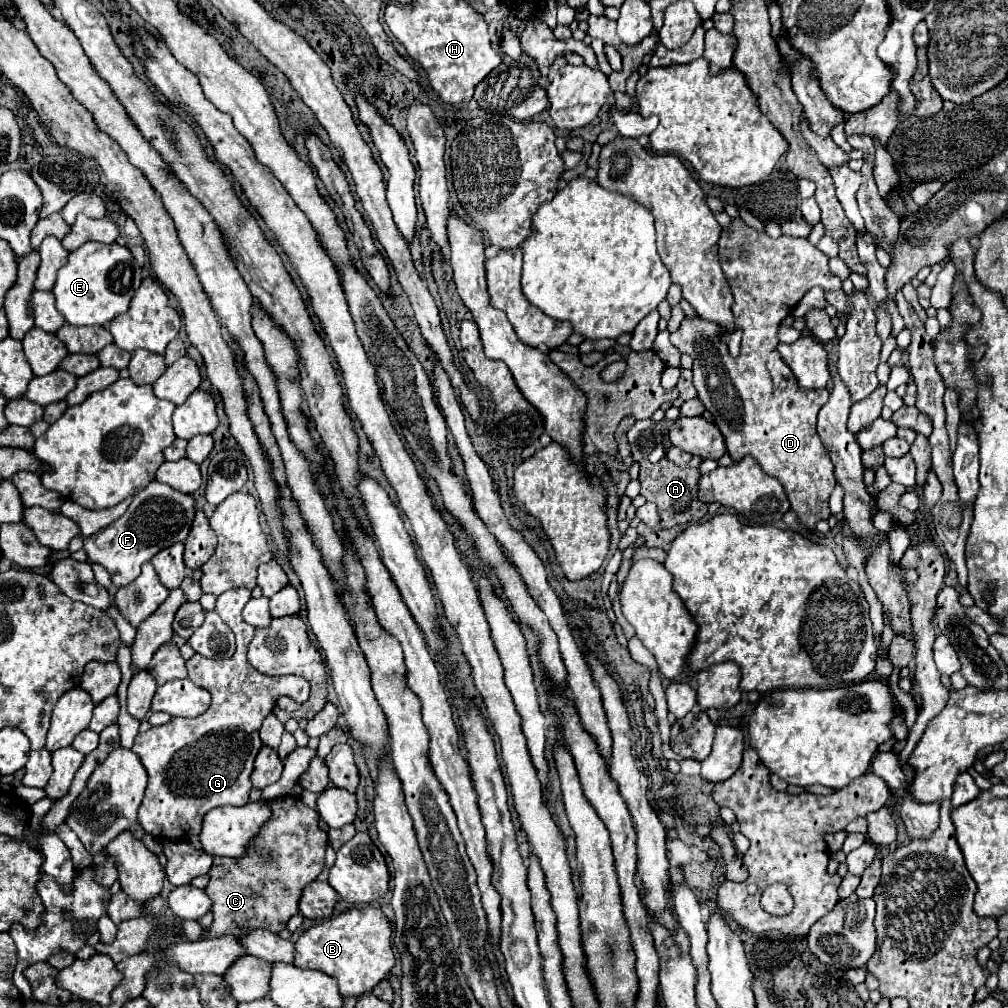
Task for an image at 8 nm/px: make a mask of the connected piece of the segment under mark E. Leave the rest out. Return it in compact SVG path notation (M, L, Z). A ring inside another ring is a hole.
M86 242L78 250L70 252L68 264L58 272L58 280L52 288L56 296L56 308L72 326L104 326L118 314L124 314L138 286L142 284L142 268L126 246Z

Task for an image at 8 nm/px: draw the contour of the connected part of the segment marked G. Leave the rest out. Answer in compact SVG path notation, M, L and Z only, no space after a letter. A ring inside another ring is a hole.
M234 588L218 596L216 600L216 612L222 616L222 620L232 628L236 634L236 652L230 660L208 660L200 654L194 654L192 660L186 662L188 668L188 678L197 686L208 690L211 694L210 710L194 720L188 718L172 718L168 724L162 726L152 726L148 732L138 734L134 740L132 750L138 754L142 766L148 772L148 788L140 806L140 824L142 828L156 836L156 838L190 838L200 834L202 830L202 820L208 810L216 806L244 806L248 802L248 792L252 788L250 774L252 774L252 764L254 758L262 746L262 740L258 736L258 730L262 726L262 720L272 712L276 706L276 700L280 696L288 696L296 702L306 702L310 696L310 684L300 678L300 676L266 676L260 674L250 666L246 660L246 650L248 644L254 636L254 628L244 622L242 618L242 608L250 600L250 590L244 588Z

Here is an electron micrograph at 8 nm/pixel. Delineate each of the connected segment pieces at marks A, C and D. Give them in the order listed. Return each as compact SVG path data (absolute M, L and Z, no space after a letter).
M666 456L652 464L648 460L640 460L640 494L658 506L660 512L660 526L672 528L678 524L690 524L702 520L702 516L708 512L706 504L698 498L698 480L700 480L700 468L680 468L674 462L670 462Z
M276 798L270 802L272 816L262 826L260 836L250 844L248 854L240 860L236 858L214 858L214 864L208 872L210 884L206 888L206 894L212 900L212 914L214 922L204 932L204 938L218 938L224 934L232 936L244 936L248 930L266 928L274 934L286 928L288 920L298 914L298 900L302 896L304 886L314 882L318 874L324 870L324 850L328 846L328 836L324 830L318 828L318 814L308 808L300 798Z
M732 218L730 228L720 234L720 262L724 276L734 294L734 328L742 330L742 348L740 356L732 358L726 342L720 340L726 330L720 330L714 322L702 322L700 316L684 318L680 328L670 334L670 342L684 354L690 354L694 360L694 386L698 390L698 398L704 402L706 410L716 418L716 426L720 428L728 454L734 460L742 460L744 456L752 456L760 462L766 474L780 478L792 510L798 514L800 522L808 528L814 528L818 520L826 520L830 516L828 498L836 486L836 476L832 470L832 460L828 458L828 450L824 450L820 436L816 432L816 416L820 408L828 402L828 390L800 390L796 386L796 376L790 366L776 352L778 346L778 328L780 322L792 314L794 306L802 300L802 296L812 288L820 286L824 290L840 288L840 280L828 270L828 256L812 246L806 238L780 236L770 238L746 222Z

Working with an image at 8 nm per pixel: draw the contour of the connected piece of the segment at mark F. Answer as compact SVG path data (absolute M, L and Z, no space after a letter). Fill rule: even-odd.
M154 480L146 486L146 490L134 496L134 500L130 502L122 518L118 518L116 522L97 533L96 536L86 538L84 550L90 562L96 562L106 568L114 586L118 588L126 586L138 578L140 566L148 562L154 554L158 554L166 546L186 540L192 528L192 522L194 522L194 514L196 514L194 506L196 502L192 496L176 492L174 488Z

